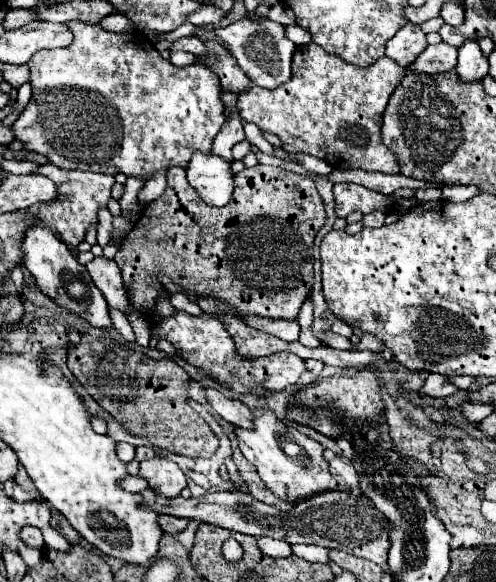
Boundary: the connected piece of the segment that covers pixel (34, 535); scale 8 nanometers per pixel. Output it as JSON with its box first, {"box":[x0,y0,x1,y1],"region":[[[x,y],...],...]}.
{"box":[20,526,44,548],"region":[[[24,526],[20,530],[20,540],[24,540],[26,544],[30,544],[32,548],[44,548],[44,538],[42,538],[42,532],[37,527]]]}

